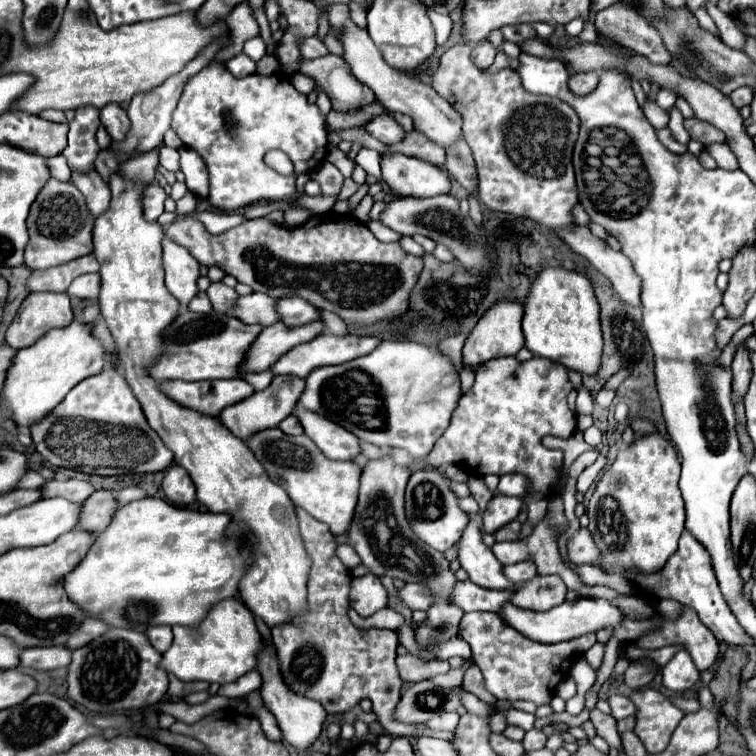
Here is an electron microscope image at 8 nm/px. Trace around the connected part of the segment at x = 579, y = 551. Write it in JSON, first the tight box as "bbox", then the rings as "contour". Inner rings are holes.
{"bbox":[569,528,599,566],"contour":[[[579,528],[579,532],[575,532],[569,538],[569,558],[575,564],[595,564],[599,566],[599,548],[595,546],[591,534],[587,528]]]}

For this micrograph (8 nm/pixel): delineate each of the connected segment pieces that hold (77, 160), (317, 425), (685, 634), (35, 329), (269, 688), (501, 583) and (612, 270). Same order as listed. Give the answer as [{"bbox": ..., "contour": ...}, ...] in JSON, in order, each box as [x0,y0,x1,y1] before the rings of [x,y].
[{"bbox":[63,106,99,174],"contour":[[[79,106],[75,118],[69,124],[69,144],[63,150],[71,170],[87,174],[95,170],[95,158],[99,154],[99,144],[95,132],[99,128],[99,110],[93,106]]]},{"bbox":[297,408,359,460],"contour":[[[297,408],[297,418],[305,430],[305,434],[315,442],[315,446],[331,460],[353,460],[359,450],[359,438],[345,430],[343,426],[315,414],[311,410]]]},{"bbox":[633,608,719,672],"contour":[[[683,608],[677,620],[663,618],[663,626],[659,630],[641,636],[633,644],[647,650],[663,646],[683,646],[693,656],[693,662],[701,672],[709,670],[719,658],[717,638],[691,608]]]},{"bbox":[5,292,73,350],"contour":[[[33,292],[23,300],[5,340],[11,348],[21,350],[35,344],[47,330],[69,326],[73,318],[65,292]]]},{"bbox":[259,646,327,750],"contour":[[[265,646],[263,654],[259,656],[259,674],[263,676],[263,688],[261,688],[261,698],[263,698],[263,704],[267,706],[267,710],[275,716],[279,728],[281,728],[281,734],[283,734],[283,740],[287,744],[291,744],[295,750],[309,750],[313,746],[313,742],[319,738],[323,726],[325,726],[325,720],[327,720],[327,712],[323,710],[323,706],[315,700],[309,700],[305,696],[299,696],[299,694],[293,694],[281,674],[279,674],[279,664],[277,664],[277,654],[275,654],[275,648],[271,646]]]},{"bbox":[457,520,513,590],"contour":[[[469,520],[463,536],[457,542],[457,560],[469,574],[469,580],[491,590],[513,588],[503,576],[503,566],[481,540],[483,532],[475,520]]]},{"bbox":[555,224,641,306],"contour":[[[579,224],[571,226],[571,230],[555,230],[555,234],[559,234],[571,246],[573,252],[587,258],[595,270],[607,276],[619,298],[623,298],[623,302],[631,306],[641,304],[641,280],[635,274],[631,262],[621,252],[611,250],[601,238],[593,236],[589,228]]]}]

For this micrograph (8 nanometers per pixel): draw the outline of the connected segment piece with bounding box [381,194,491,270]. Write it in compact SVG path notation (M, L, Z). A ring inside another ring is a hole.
M439 194L431 198L403 196L397 200L391 200L385 204L385 210L381 212L381 222L387 228L399 232L401 236L423 234L435 242L445 244L465 270L483 270L491 264L491 252L483 244L481 230L473 224L471 218L461 218L459 200L455 200L451 194Z

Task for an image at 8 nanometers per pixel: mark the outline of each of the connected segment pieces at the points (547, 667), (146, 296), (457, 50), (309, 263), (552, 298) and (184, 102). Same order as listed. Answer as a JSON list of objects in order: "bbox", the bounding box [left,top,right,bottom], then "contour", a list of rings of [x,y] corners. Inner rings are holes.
[{"bbox":[459,612,597,706],"contour":[[[467,612],[467,614],[463,614],[459,628],[461,628],[459,636],[463,636],[465,642],[471,646],[473,660],[481,668],[483,678],[485,678],[485,686],[487,686],[489,692],[499,700],[531,700],[537,706],[549,704],[557,684],[565,678],[567,670],[571,670],[573,662],[597,642],[595,634],[585,634],[581,638],[573,638],[573,640],[567,640],[567,642],[539,644],[539,642],[533,642],[533,640],[525,638],[517,630],[513,630],[499,614],[491,614],[491,612]]]},{"bbox":[93,174,311,628],"contour":[[[119,174],[111,176],[111,206],[95,222],[93,228],[93,256],[101,264],[101,294],[99,294],[99,304],[101,304],[101,314],[107,322],[109,332],[115,338],[119,358],[125,370],[125,380],[131,386],[135,398],[141,402],[141,408],[145,412],[145,418],[149,420],[149,426],[159,434],[163,444],[171,448],[175,454],[175,462],[183,466],[191,480],[197,486],[197,500],[203,504],[209,512],[227,512],[233,516],[231,524],[231,534],[239,536],[243,530],[249,528],[249,534],[253,534],[251,542],[253,544],[253,554],[255,554],[255,564],[247,570],[239,584],[239,594],[245,606],[261,618],[269,628],[275,628],[279,624],[293,622],[299,618],[299,614],[307,612],[307,576],[311,568],[311,558],[305,552],[301,534],[299,534],[299,522],[295,516],[295,506],[287,492],[271,482],[269,474],[265,468],[255,460],[253,452],[249,446],[235,438],[219,418],[207,418],[207,414],[199,414],[197,410],[187,410],[185,406],[175,404],[167,394],[161,392],[161,382],[149,376],[149,368],[161,358],[163,354],[163,330],[171,326],[171,322],[179,316],[179,302],[169,294],[165,288],[164,270],[161,266],[161,240],[163,240],[163,228],[157,222],[147,222],[141,212],[141,192],[143,186],[133,184],[131,180],[121,178]]]},{"bbox":[431,44,579,228],"contour":[[[457,44],[441,56],[439,68],[433,72],[431,86],[463,116],[463,136],[473,150],[479,174],[479,198],[489,210],[531,218],[549,228],[567,228],[573,224],[571,208],[579,200],[571,152],[579,132],[579,118],[569,104],[551,96],[525,92],[519,74],[511,68],[503,68],[497,74],[487,74],[475,68],[469,60],[467,44]]]},{"bbox":[165,212,423,326],"contour":[[[335,212],[311,216],[295,230],[263,218],[249,220],[219,236],[211,236],[199,220],[187,216],[173,222],[165,234],[185,246],[197,262],[223,268],[251,286],[253,292],[263,292],[275,300],[299,296],[357,326],[403,314],[409,306],[411,288],[423,270],[423,260],[407,254],[399,242],[379,242],[365,224]]]},{"bbox":[523,268,603,374],"contour":[[[563,268],[541,270],[525,300],[523,334],[525,346],[531,354],[559,362],[581,374],[597,374],[601,368],[603,338],[599,326],[599,304],[595,302],[591,282],[583,274]]]},{"bbox":[171,64,327,210],"contour":[[[209,64],[199,74],[187,82],[183,88],[183,94],[177,102],[177,108],[173,110],[171,118],[173,132],[183,140],[185,146],[199,152],[199,156],[205,160],[207,172],[209,172],[209,204],[219,210],[239,210],[245,206],[251,206],[259,200],[277,202],[277,200],[289,200],[297,194],[295,190],[295,178],[297,174],[311,172],[317,168],[325,156],[327,156],[327,122],[321,110],[307,102],[307,96],[299,94],[291,78],[287,78],[283,72],[273,76],[259,76],[257,73],[243,78],[235,78],[231,72],[225,70],[221,64]],[[269,150],[283,150],[293,166],[293,176],[278,175],[273,168],[265,164],[265,154]]]}]

